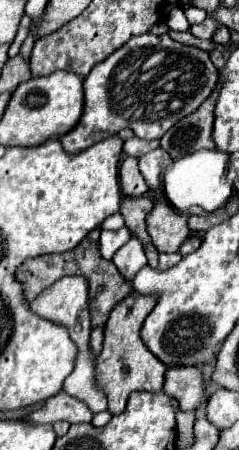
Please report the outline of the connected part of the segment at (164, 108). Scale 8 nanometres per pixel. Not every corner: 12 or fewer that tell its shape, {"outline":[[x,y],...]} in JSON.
{"outline":[[143,33],[83,79],[61,137],[159,139],[219,79],[207,51]]}

